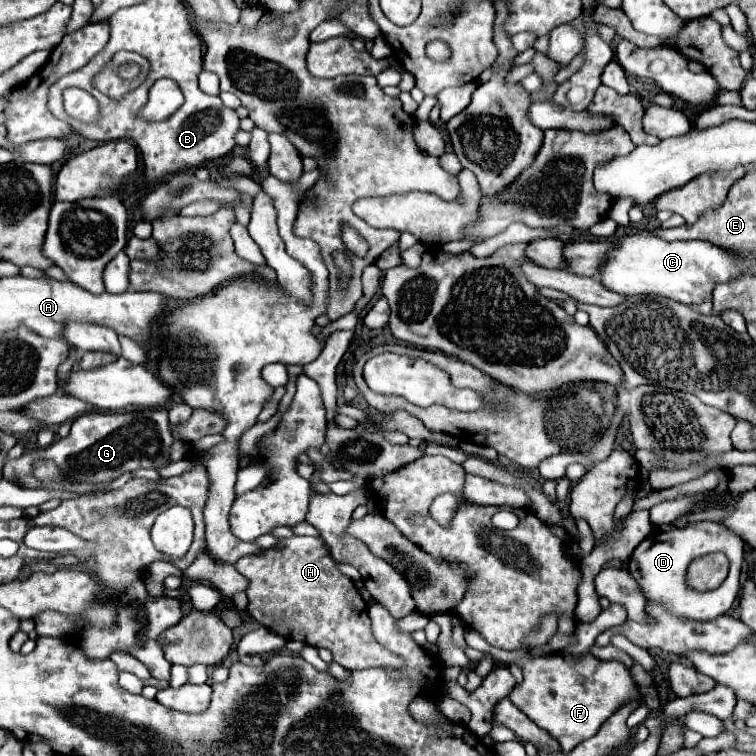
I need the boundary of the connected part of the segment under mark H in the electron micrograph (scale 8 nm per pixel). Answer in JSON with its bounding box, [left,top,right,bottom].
[235,535,401,671]

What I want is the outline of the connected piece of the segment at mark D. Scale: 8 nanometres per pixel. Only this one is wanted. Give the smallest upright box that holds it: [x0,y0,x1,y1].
[629,521,745,621]

